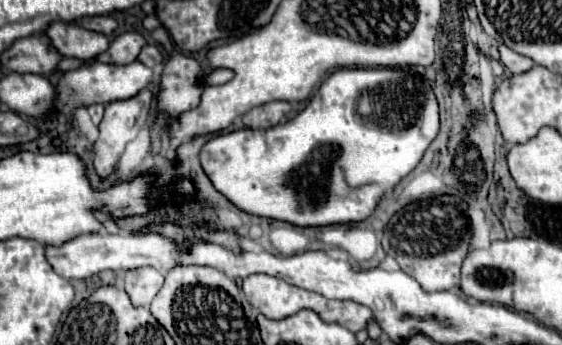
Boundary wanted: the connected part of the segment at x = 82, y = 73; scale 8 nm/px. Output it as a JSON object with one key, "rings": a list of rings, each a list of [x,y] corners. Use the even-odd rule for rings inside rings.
{"rings":[[[95,61],[93,65],[83,65],[75,71],[63,73],[63,77],[57,85],[57,89],[59,89],[57,109],[61,113],[71,113],[77,107],[89,107],[93,103],[107,105],[107,103],[121,101],[121,99],[131,99],[141,89],[149,87],[151,81],[153,81],[153,69],[145,67],[141,61],[133,61],[129,65],[107,65],[107,63]]]}

